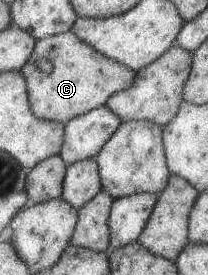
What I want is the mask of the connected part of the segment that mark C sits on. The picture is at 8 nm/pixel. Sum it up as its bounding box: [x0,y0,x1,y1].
[21,30,135,123]

